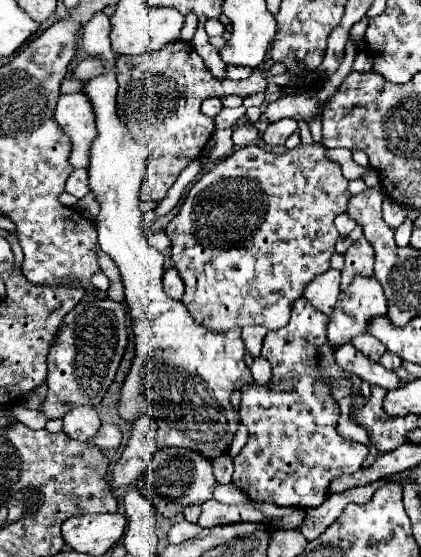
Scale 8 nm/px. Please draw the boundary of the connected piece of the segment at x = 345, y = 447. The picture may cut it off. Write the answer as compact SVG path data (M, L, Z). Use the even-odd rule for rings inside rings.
M300 298L294 304L294 312L290 322L278 332L268 332L264 338L262 356L272 364L272 378L266 386L250 384L242 388L242 404L240 404L240 422L248 426L250 436L246 446L234 456L234 484L248 494L254 502L270 502L276 506L318 506L326 500L326 486L330 480L352 474L360 470L364 458L368 456L368 448L360 442L348 440L336 432L338 426L338 404L330 396L330 386L320 380L320 376L348 376L346 370L338 368L334 360L334 348L326 344L326 324L328 316L318 312L306 298Z

